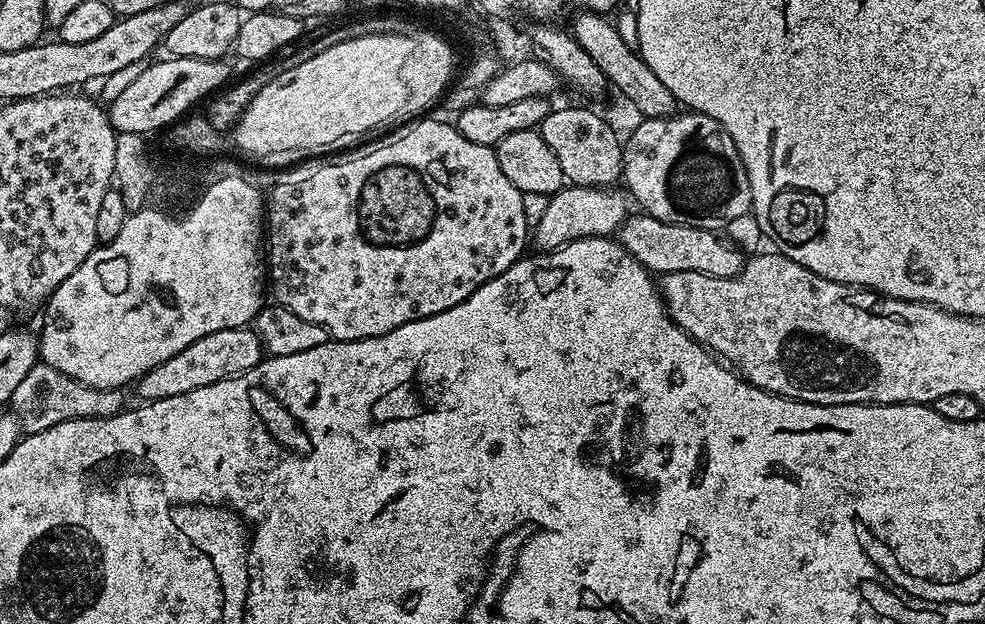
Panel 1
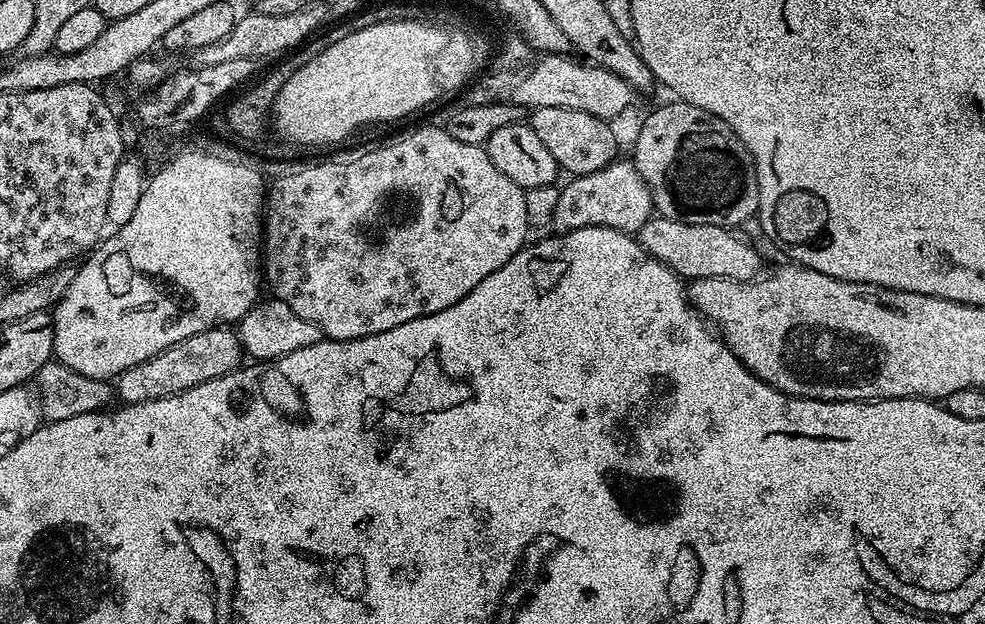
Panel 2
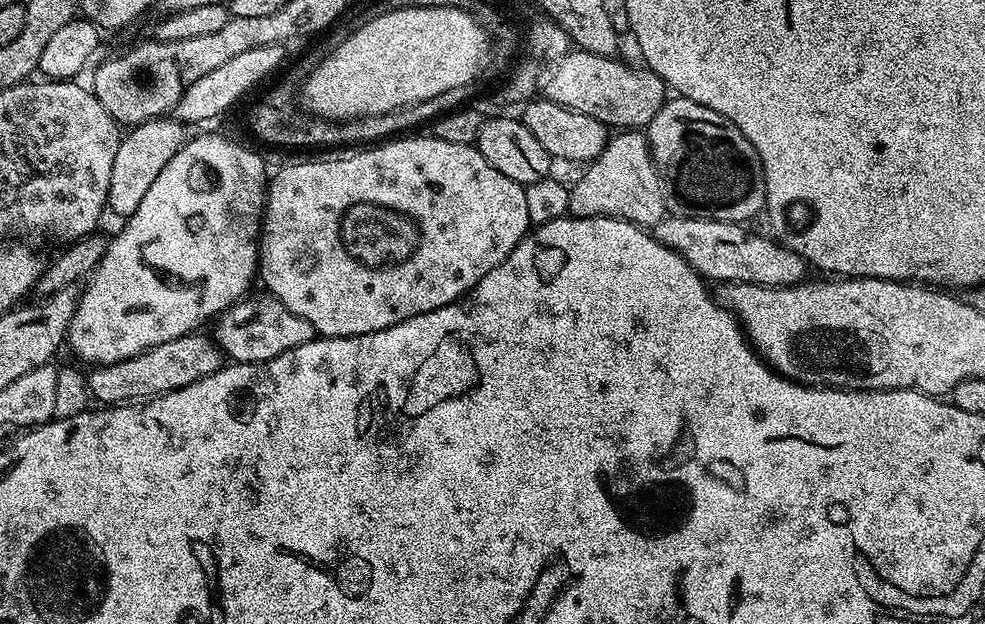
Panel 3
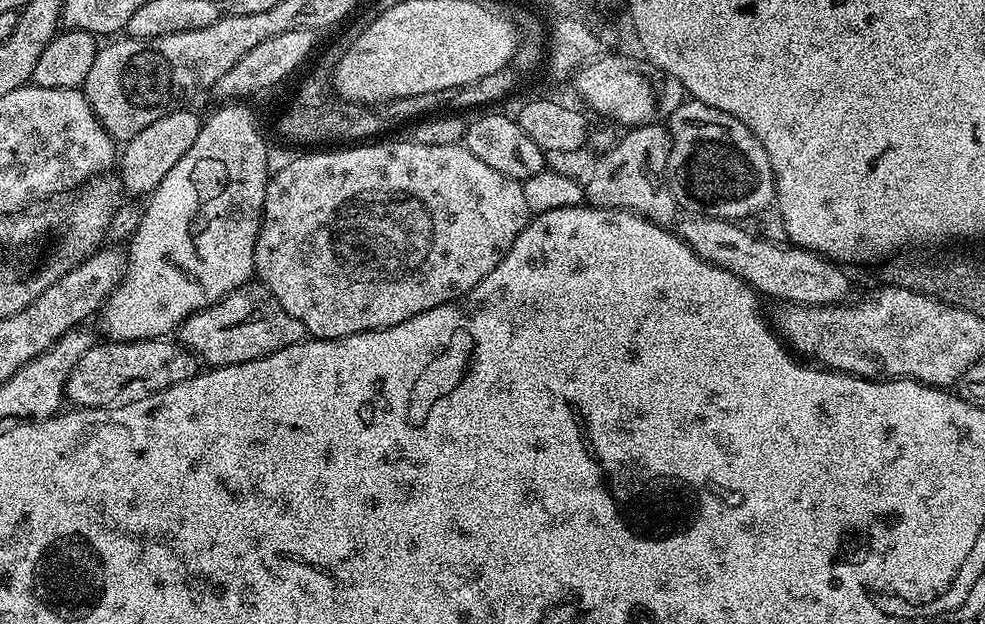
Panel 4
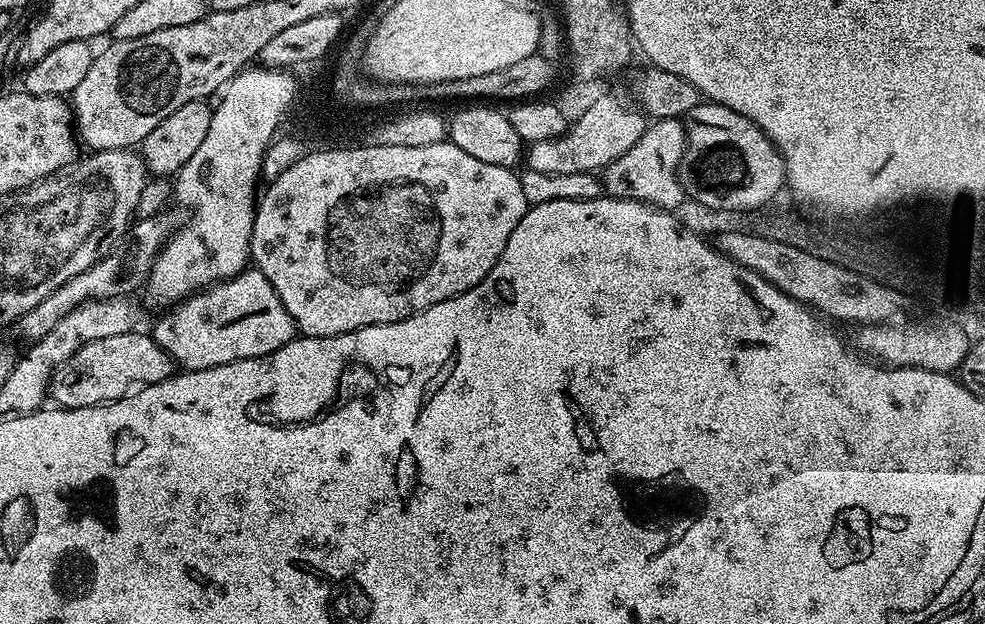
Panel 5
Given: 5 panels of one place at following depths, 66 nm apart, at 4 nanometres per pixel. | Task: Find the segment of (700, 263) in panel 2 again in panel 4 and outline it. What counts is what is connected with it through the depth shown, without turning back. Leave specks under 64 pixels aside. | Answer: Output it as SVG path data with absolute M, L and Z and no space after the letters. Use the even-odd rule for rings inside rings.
M689 215L688 220L679 221L680 239L694 250L708 264L722 270L730 270L742 278L750 287L755 288L761 297L773 296L784 304L839 304L849 299L848 291L852 284L841 265L827 260L817 252L797 248L791 242L775 244L772 240L763 240L752 232L747 232L740 222L719 220L713 216Z

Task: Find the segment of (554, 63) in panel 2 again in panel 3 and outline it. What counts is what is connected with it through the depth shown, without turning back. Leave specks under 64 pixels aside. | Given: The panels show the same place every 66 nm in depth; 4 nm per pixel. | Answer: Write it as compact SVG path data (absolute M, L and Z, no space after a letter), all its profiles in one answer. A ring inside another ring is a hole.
M571 49L549 71L542 89L543 97L568 109L598 118L610 128L634 130L647 127L668 99L668 87L656 72L646 68L630 68L618 61L613 57Z

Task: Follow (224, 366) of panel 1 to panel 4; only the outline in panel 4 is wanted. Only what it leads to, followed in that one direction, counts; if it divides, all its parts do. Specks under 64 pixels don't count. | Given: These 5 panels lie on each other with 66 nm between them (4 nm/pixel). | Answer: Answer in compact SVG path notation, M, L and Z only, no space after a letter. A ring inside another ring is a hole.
M172 338L103 343L93 343L92 348L86 350L86 354L82 354L82 358L78 358L74 370L70 370L66 396L69 401L73 400L73 405L81 408L130 406L130 402L138 402L141 396L148 396L152 392L161 392L170 386L178 386L178 382L186 382L198 371L197 357L193 356L183 344Z

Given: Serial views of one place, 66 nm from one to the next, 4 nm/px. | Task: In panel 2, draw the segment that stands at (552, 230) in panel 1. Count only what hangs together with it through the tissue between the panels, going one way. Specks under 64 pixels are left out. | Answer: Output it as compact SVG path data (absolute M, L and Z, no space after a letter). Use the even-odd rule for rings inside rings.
M617 158L602 170L594 170L594 174L572 176L569 181L560 188L558 210L552 215L551 227L557 233L573 232L586 226L606 226L636 234L654 214L650 190L631 159Z

